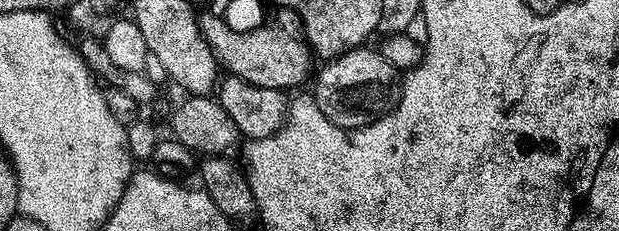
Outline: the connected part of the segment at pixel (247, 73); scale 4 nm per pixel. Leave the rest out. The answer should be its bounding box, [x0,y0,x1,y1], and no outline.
[201,18,312,91]

